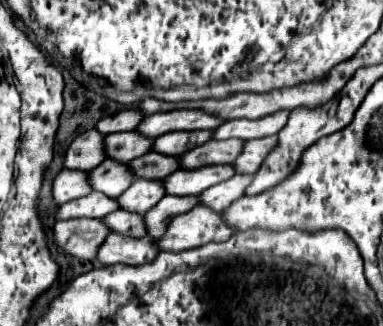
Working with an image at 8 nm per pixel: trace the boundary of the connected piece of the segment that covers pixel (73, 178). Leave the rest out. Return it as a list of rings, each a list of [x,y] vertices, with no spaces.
[[[62,170],[56,178],[54,178],[54,186],[52,186],[52,200],[54,204],[64,204],[70,200],[76,200],[80,196],[86,196],[90,190],[84,172],[80,170]]]

